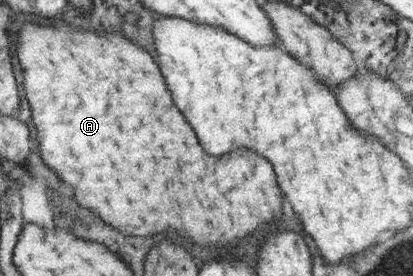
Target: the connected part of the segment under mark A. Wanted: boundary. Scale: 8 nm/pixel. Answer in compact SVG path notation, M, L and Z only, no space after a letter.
M34 21L26 22L19 34L18 54L21 65L24 69L25 89L30 101L35 121L38 129L38 140L40 141L41 158L45 164L53 169L63 186L70 191L72 196L80 205L88 205L92 211L98 211L100 217L112 225L124 231L126 235L152 235L156 231L188 231L188 237L200 245L218 245L228 247L236 245L240 239L248 237L256 229L264 229L266 223L274 223L282 215L282 203L276 187L276 175L272 171L272 163L268 163L266 156L258 155L256 150L238 149L230 151L230 155L222 155L222 159L208 155L202 145L198 143L198 137L194 129L188 125L180 109L174 105L170 91L166 89L164 77L160 75L158 65L152 61L152 55L141 46L138 46L124 36L122 31L88 31L82 27L70 24L66 25L39 25Z

